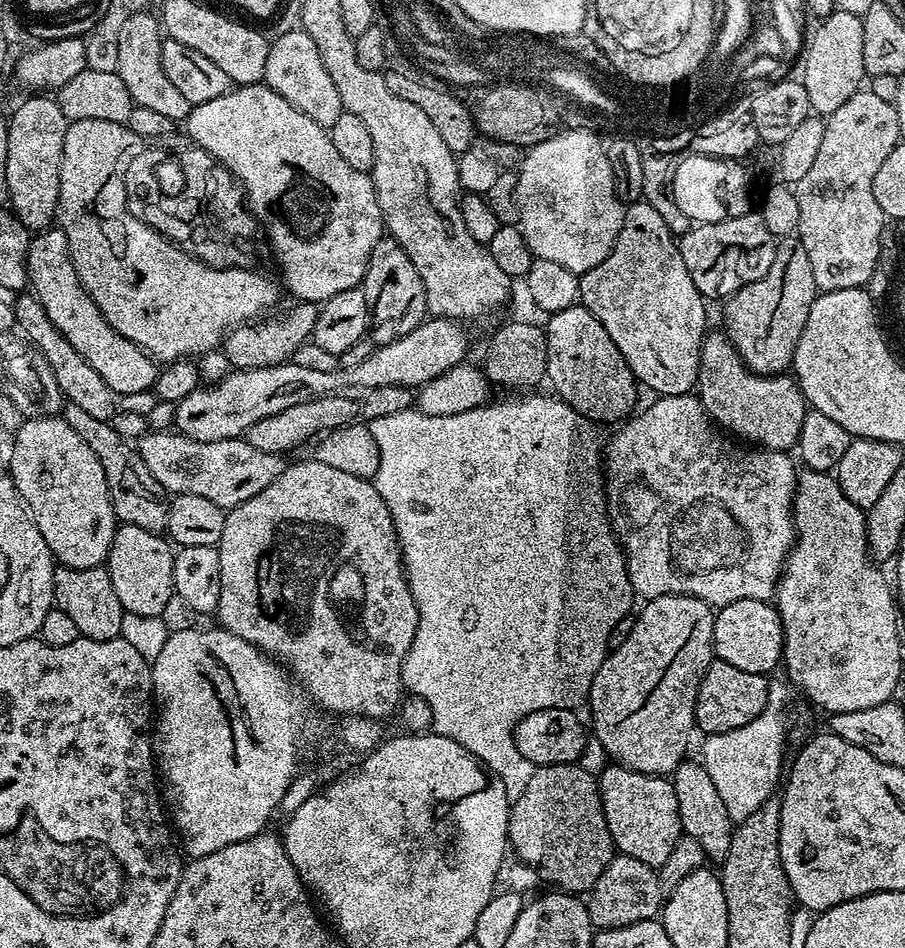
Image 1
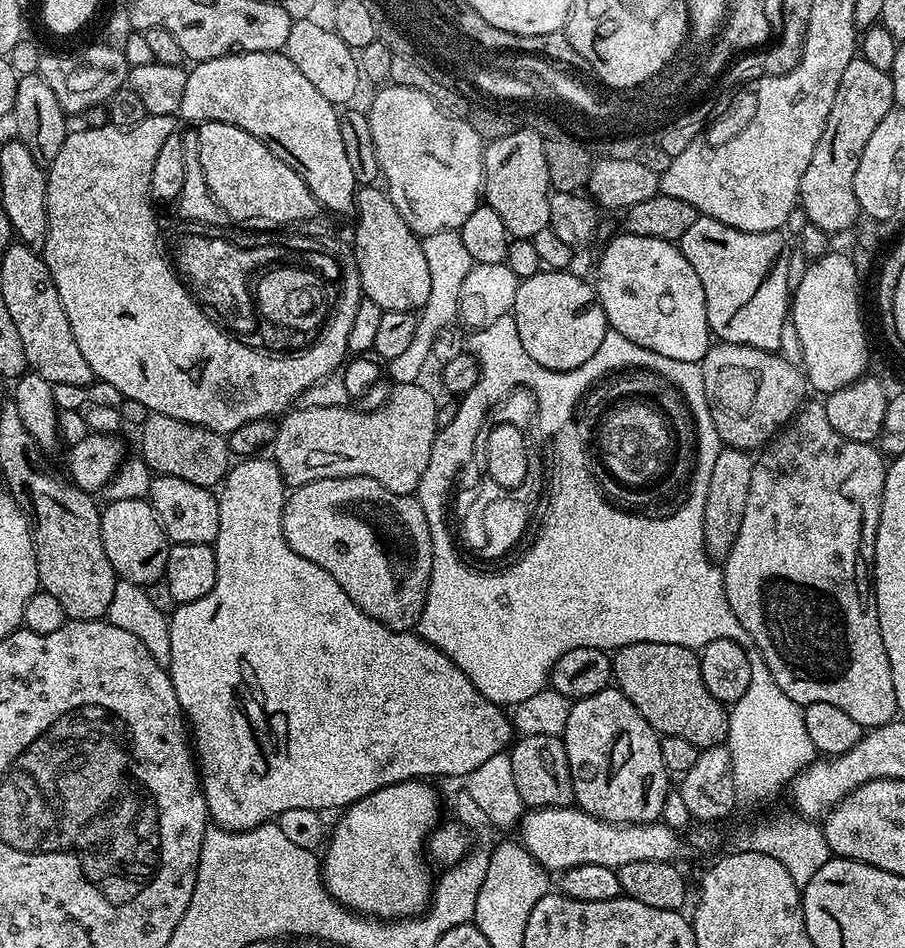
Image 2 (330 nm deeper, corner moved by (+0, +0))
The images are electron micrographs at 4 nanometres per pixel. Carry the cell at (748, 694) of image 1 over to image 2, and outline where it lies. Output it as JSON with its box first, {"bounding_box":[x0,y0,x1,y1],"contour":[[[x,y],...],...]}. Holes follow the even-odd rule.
{"bounding_box":[611,642,729,750],"contour":[[[638,642],[615,649],[611,661],[612,680],[660,736],[686,738],[701,750],[727,741],[729,713],[724,713],[725,705],[706,690],[700,658],[693,649],[666,642]]]}

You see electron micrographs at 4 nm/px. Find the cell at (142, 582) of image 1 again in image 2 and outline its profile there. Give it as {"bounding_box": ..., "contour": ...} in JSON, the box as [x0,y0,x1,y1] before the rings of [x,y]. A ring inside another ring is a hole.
{"bounding_box":[100,500,170,586],"contour":[[[113,500],[103,505],[100,514],[102,546],[117,577],[141,586],[163,580],[170,541],[151,504],[143,500]]]}

